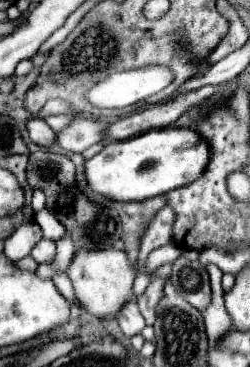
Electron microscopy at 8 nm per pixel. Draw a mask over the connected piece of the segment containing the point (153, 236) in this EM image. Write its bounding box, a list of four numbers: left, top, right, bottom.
[139,206,175,262]

